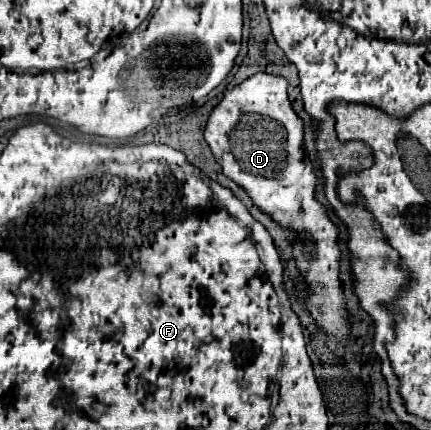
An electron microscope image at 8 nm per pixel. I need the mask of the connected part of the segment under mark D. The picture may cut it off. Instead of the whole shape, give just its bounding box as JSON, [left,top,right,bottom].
[204,73,350,343]

